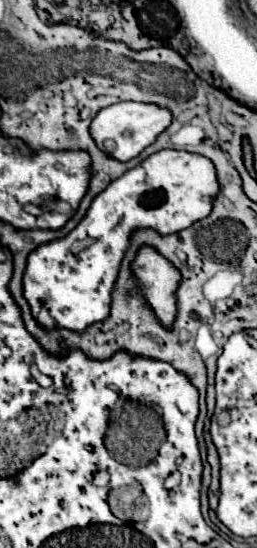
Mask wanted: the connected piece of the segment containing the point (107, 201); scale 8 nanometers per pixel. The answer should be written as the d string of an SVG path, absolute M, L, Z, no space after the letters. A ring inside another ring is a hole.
M171 148L151 154L95 196L83 220L65 238L39 244L39 248L27 256L23 296L31 310L35 310L33 314L37 314L39 304L49 310L57 328L73 332L85 332L91 324L105 320L109 316L111 292L115 288L125 250L129 248L131 232L139 228L151 228L159 234L185 230L193 222L209 216L217 192L219 184L215 178L215 166L205 156ZM85 238L93 240L91 246L73 254L71 246Z

